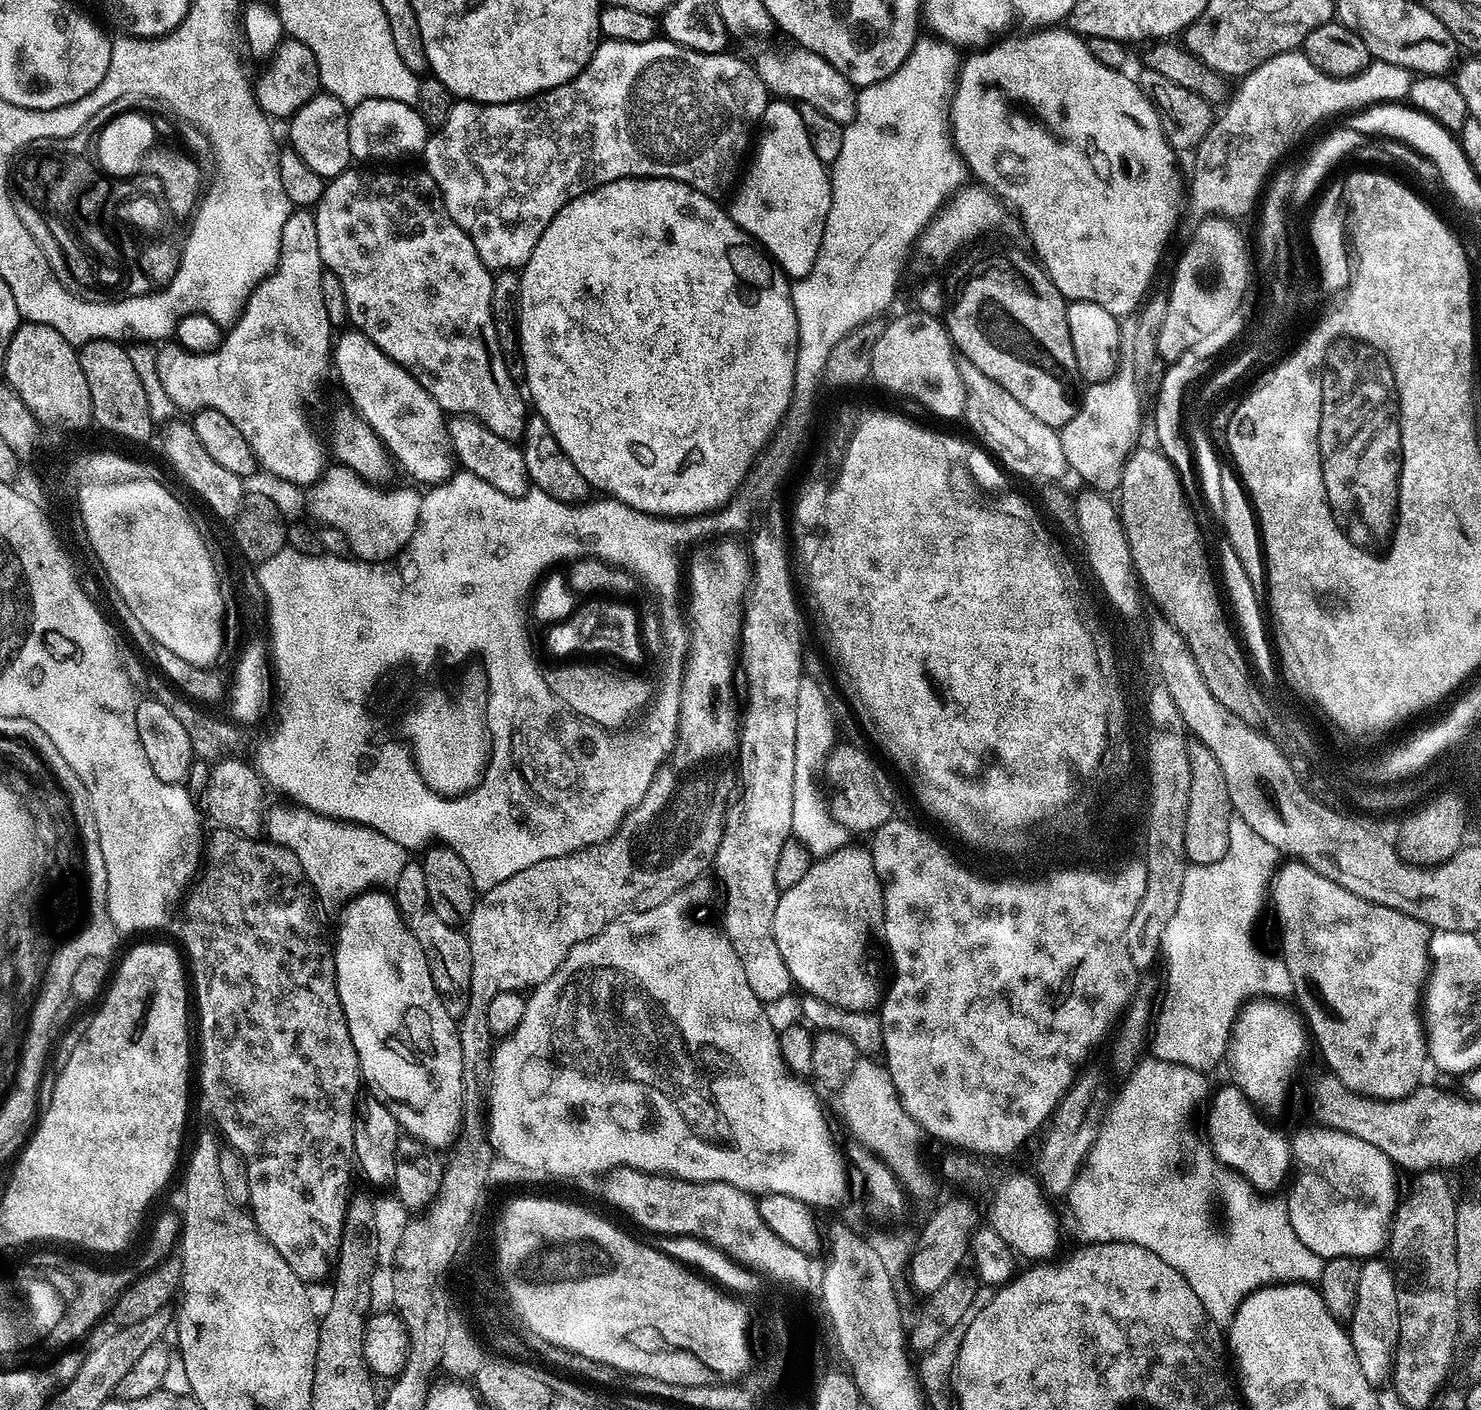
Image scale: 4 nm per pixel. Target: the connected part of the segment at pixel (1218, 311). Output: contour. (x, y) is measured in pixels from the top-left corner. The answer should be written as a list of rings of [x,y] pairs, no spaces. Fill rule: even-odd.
[[[1226,218],[1201,219],[1196,224],[1196,233],[1188,244],[1188,249],[1180,256],[1176,264],[1176,273],[1172,276],[1172,288],[1168,292],[1166,306],[1166,322],[1162,322],[1162,330],[1156,339],[1156,355],[1161,361],[1178,361],[1183,356],[1188,344],[1196,344],[1204,332],[1212,332],[1232,308],[1236,308],[1236,300],[1241,300],[1250,287],[1248,279],[1252,276],[1252,268],[1248,265],[1248,248],[1244,245],[1244,236]],[[1200,264],[1216,264],[1216,292],[1204,292],[1197,283],[1197,270]]]

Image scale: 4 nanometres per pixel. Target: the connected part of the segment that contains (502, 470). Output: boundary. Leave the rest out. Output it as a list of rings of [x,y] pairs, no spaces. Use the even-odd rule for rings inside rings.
[[[456,414],[448,420],[448,437],[452,443],[452,455],[465,472],[482,478],[494,490],[502,490],[507,496],[524,496],[530,491],[530,481],[524,453],[511,440],[498,438],[481,420],[467,414]]]

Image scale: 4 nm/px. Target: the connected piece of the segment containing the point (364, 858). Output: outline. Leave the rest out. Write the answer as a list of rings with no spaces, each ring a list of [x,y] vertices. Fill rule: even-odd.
[[[280,802],[264,813],[263,831],[273,844],[288,848],[298,858],[304,877],[312,886],[321,905],[339,909],[353,896],[369,886],[391,886],[398,882],[404,867],[410,863],[409,849],[390,842],[382,834],[363,826],[349,826],[344,822],[319,816],[309,808],[291,802]]]

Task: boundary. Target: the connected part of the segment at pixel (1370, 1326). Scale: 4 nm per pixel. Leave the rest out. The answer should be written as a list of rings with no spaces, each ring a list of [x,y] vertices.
[[[1368,1258],[1361,1263],[1358,1298],[1350,1317],[1350,1335],[1358,1354],[1358,1366],[1362,1366],[1362,1374],[1366,1374],[1374,1386],[1387,1385],[1392,1379],[1392,1366],[1396,1362],[1396,1347],[1400,1337],[1399,1293],[1395,1267],[1387,1259]]]

